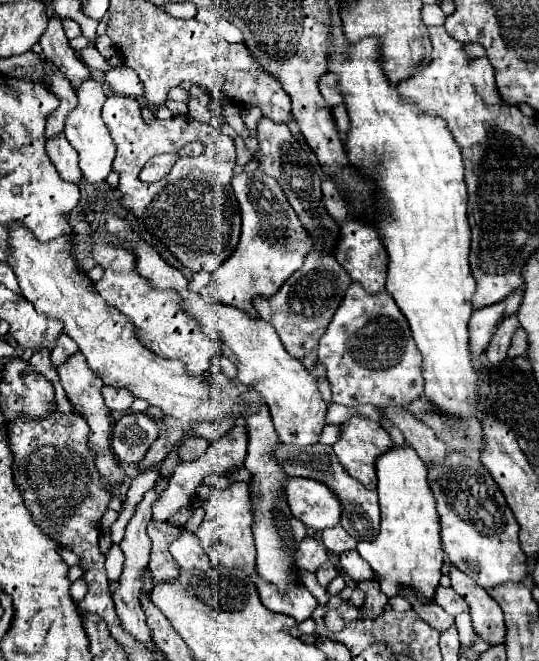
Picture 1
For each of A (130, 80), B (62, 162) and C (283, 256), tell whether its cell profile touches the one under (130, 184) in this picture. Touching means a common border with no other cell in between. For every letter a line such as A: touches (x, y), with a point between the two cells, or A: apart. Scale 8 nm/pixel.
A: touches (126, 95)
B: apart
C: touches (240, 228)

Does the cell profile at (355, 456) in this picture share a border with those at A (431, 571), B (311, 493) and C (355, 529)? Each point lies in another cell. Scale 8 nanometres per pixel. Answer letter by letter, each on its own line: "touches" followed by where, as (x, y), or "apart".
A: touches (375, 466)
B: apart
C: touches (347, 471)

